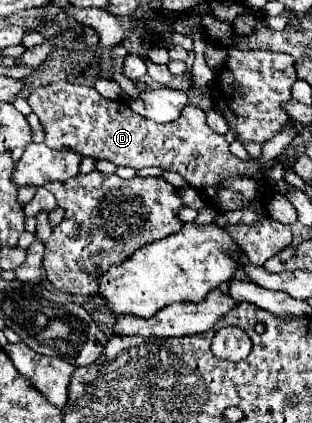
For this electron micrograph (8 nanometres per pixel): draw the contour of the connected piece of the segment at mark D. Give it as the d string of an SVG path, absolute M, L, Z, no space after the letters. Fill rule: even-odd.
M57 81L49 87L35 89L27 97L27 103L45 129L45 145L57 151L69 149L83 157L107 159L115 165L125 165L131 169L161 167L175 171L187 181L189 187L201 191L209 205L221 213L251 205L261 207L265 201L265 173L277 161L259 163L257 159L243 161L235 157L225 137L207 125L205 113L197 105L187 103L179 119L161 125L133 113L125 101L109 101L93 87L69 81Z

